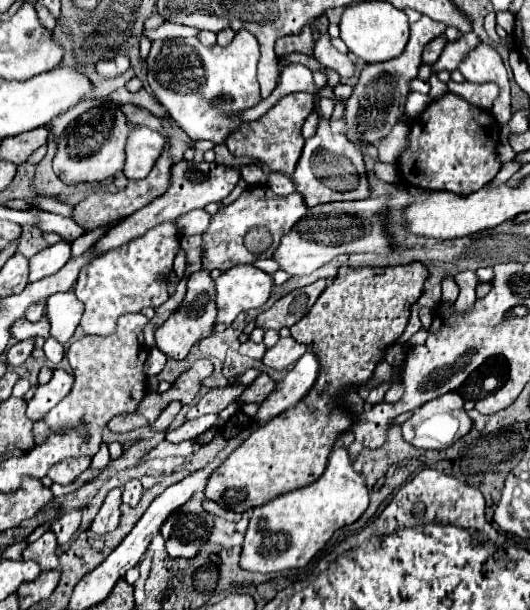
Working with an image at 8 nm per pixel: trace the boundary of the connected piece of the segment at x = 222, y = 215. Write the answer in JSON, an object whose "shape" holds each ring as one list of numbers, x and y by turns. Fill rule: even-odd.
{"shape":[[267,185,263,187,249,187,245,189,239,199,235,199,231,205,227,207,219,207,219,211,211,217,211,223,207,227,207,231,202,234,203,253,202,266,204,269,219,269,221,273,239,265,239,263,253,263,257,259,269,259,273,257,273,249,277,249,283,233,289,233,289,229,293,229,293,225,307,213,305,201,303,197,295,191,291,195,279,197,275,195],[255,225,263,225,271,231,271,235,275,237,275,243,261,255,255,255,251,251,245,249,243,245,243,237,247,235,247,231]]}

